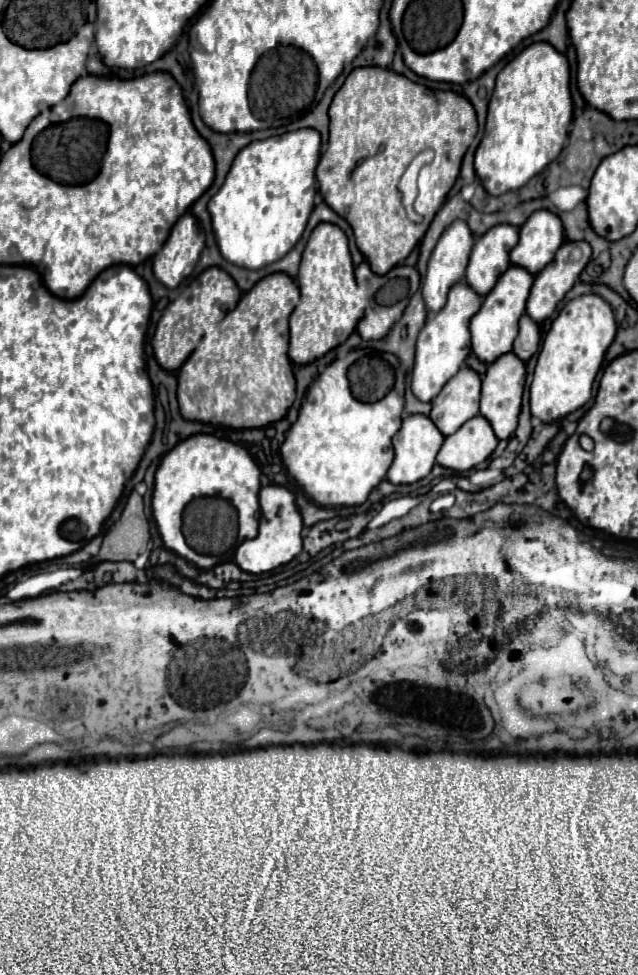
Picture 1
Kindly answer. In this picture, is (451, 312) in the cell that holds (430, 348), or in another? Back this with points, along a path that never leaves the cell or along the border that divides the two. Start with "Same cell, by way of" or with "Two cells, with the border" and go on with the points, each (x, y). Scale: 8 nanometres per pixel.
Same cell, by way of (439, 339)

